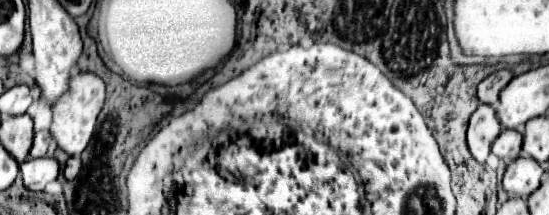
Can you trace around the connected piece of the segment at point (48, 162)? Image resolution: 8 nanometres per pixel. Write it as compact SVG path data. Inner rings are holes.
M31 158L21 164L21 178L27 190L43 190L59 176L59 164L55 158Z

